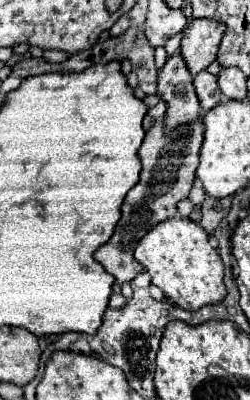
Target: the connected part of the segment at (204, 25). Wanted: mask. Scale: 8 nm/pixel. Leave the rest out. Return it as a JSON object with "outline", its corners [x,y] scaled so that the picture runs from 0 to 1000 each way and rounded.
{"outline":[[[760,48],[728,78],[720,133],[768,188],[816,178],[856,148],[904,63],[864,48]]]}

